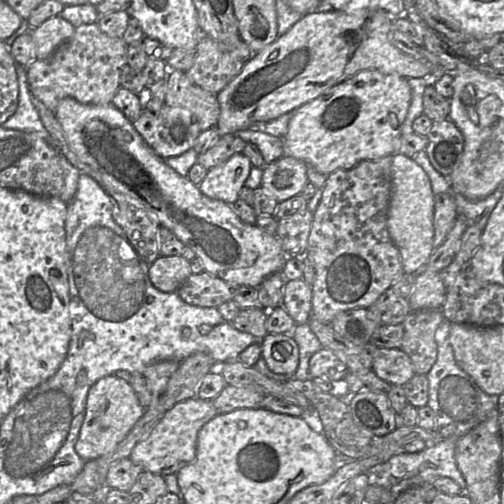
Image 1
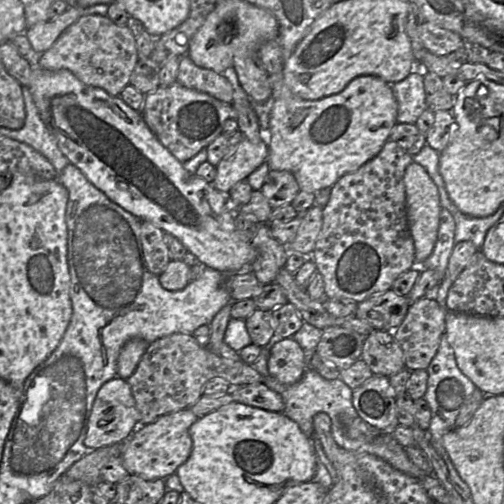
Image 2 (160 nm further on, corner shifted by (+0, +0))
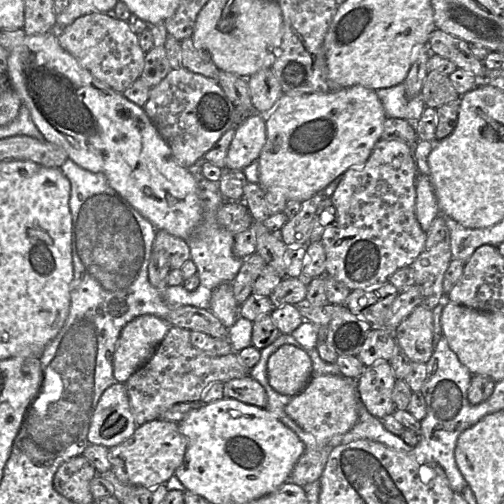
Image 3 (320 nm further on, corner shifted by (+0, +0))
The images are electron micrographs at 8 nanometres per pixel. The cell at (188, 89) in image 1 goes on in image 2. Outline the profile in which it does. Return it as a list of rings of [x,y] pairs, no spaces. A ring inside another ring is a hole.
[[[187,54],[180,57],[176,82],[186,88],[206,93],[227,104],[233,102],[232,83],[222,74],[196,66]]]

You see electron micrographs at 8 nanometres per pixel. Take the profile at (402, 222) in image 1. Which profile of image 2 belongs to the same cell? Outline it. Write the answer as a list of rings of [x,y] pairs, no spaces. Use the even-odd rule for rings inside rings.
[[[413,161],[406,168],[404,185],[407,220],[414,241],[415,265],[420,265],[431,255],[436,244],[442,207],[437,186],[420,164]]]

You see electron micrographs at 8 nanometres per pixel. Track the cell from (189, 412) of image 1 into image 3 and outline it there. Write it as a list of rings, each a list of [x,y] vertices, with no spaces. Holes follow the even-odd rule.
[[[163,419],[146,422],[137,425],[131,437],[109,449],[111,471],[122,483],[155,488],[174,475],[184,460],[186,448],[187,439],[180,432],[178,423]]]

